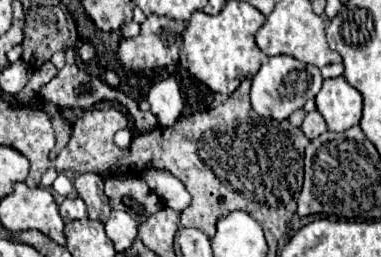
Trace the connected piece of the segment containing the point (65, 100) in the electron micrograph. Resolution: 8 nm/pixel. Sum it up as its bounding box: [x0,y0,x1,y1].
[39,48,157,132]

